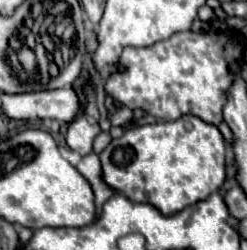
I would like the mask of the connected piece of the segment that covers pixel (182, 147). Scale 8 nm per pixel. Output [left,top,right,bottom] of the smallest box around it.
[100,114,226,216]

